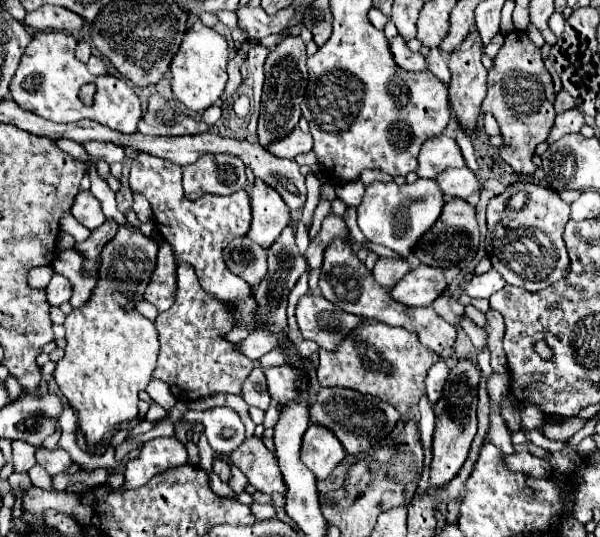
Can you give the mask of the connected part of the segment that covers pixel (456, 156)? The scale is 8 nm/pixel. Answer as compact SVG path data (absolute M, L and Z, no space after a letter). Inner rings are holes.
M446 133L430 137L430 141L424 141L420 155L418 155L418 177L434 179L438 173L442 173L448 167L464 167L464 159L460 153L458 143L448 137Z

